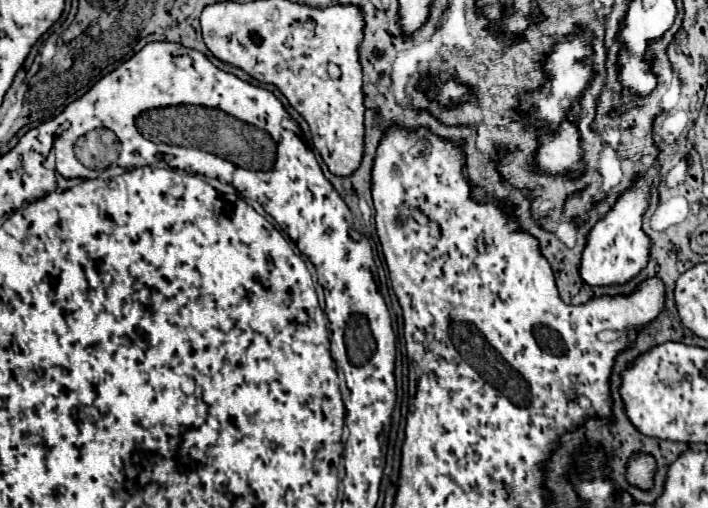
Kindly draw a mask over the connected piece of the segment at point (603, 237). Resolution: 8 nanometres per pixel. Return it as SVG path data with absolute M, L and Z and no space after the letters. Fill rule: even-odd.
M636 174L632 184L618 196L614 206L592 226L580 256L580 278L588 286L622 286L636 278L650 260L652 240L642 230L644 216L650 208L650 184L644 174Z

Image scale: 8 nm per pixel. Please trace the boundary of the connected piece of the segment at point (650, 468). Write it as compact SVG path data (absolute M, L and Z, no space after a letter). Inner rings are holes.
M636 454L628 466L628 482L640 488L650 488L654 470L656 470L656 462L652 456Z

